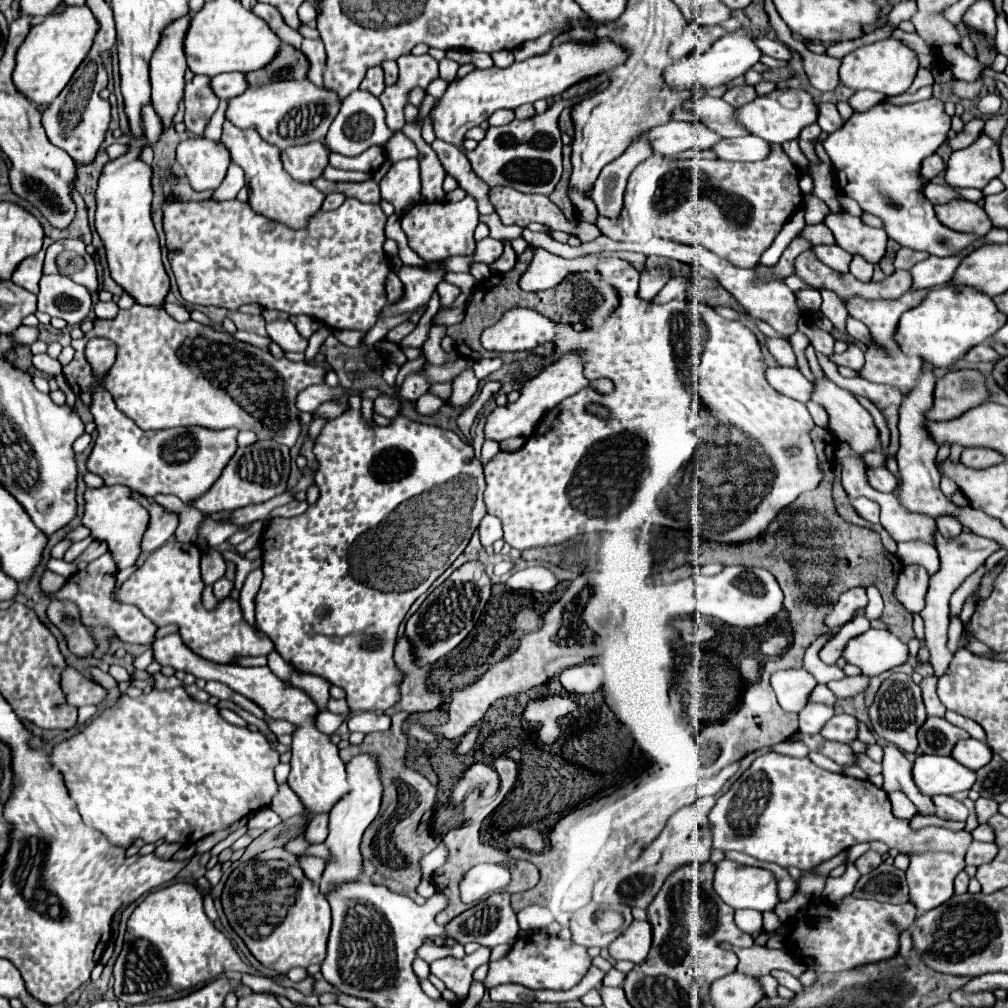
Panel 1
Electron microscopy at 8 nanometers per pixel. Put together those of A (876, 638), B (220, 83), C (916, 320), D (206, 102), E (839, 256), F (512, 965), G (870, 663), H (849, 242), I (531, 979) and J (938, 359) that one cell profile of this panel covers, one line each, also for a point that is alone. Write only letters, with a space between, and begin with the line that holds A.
A G
B
C J
D
E
F I
H

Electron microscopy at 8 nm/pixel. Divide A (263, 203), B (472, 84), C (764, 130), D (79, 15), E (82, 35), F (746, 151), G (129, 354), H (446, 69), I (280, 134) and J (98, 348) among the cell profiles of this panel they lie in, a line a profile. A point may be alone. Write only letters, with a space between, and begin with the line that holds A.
A
B
C
D E
F
G
H
I
J

